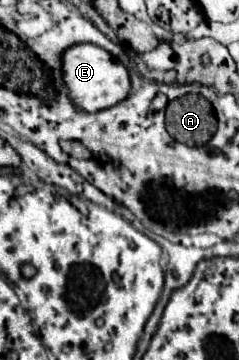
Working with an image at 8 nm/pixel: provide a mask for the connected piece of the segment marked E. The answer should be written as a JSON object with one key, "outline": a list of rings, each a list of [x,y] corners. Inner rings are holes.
{"outline":[[[75,44],[69,46],[61,56],[61,80],[69,90],[71,102],[83,112],[99,112],[115,106],[127,98],[131,90],[129,74],[123,64],[119,64],[107,50],[95,44]]]}

